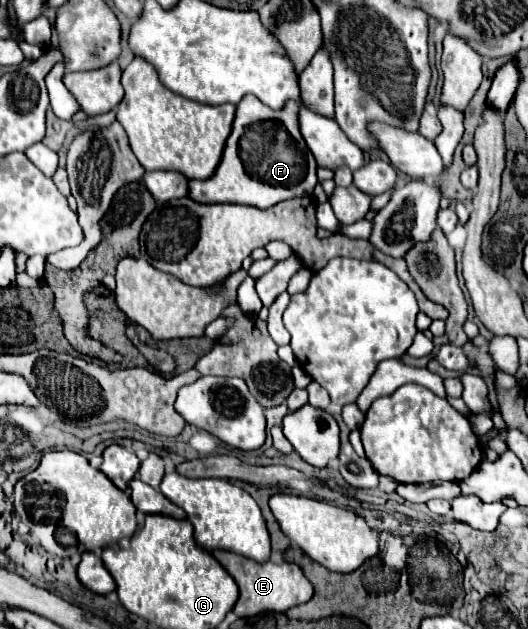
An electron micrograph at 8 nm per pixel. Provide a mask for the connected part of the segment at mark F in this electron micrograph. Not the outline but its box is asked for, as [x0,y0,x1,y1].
[188,94,316,210]

